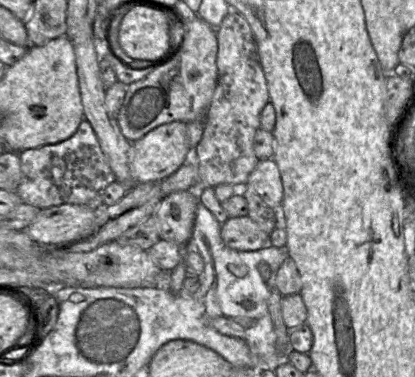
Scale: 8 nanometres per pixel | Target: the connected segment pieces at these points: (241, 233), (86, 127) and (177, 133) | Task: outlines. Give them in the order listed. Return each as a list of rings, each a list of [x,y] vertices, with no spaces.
[[[248,215],[229,218],[222,224],[221,237],[229,248],[238,251],[256,251],[270,243],[270,234]]]
[[[85,118],[69,139],[17,153],[21,161],[22,178],[16,192],[22,203],[39,209],[61,204],[81,204],[96,209],[104,205],[103,193],[116,180],[95,131]]]
[[[173,121],[162,124],[132,143],[131,172],[136,183],[161,182],[174,174],[187,160],[190,146],[186,134],[187,123]]]

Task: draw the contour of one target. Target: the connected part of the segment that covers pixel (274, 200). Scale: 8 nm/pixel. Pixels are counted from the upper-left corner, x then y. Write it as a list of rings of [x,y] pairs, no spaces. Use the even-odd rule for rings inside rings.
[[[274,159],[260,160],[251,172],[247,186],[251,187],[271,208],[283,202],[284,187],[280,170]]]

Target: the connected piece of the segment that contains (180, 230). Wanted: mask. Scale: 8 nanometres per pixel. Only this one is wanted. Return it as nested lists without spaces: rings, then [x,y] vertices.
[[[189,190],[177,191],[165,196],[153,215],[151,215],[158,222],[160,239],[173,242],[180,246],[190,241],[198,205],[199,199]]]

